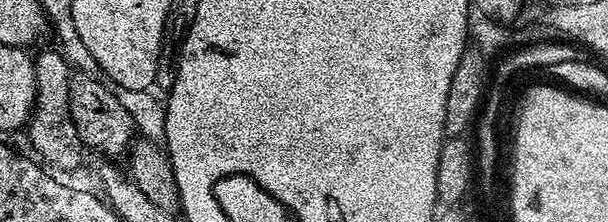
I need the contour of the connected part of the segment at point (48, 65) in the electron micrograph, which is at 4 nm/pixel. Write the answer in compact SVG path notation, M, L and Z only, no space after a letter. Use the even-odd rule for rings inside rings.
M44 50L34 58L36 64L36 105L30 119L32 146L45 167L56 170L76 170L84 158L86 147L70 116L70 69L68 62L56 50Z

